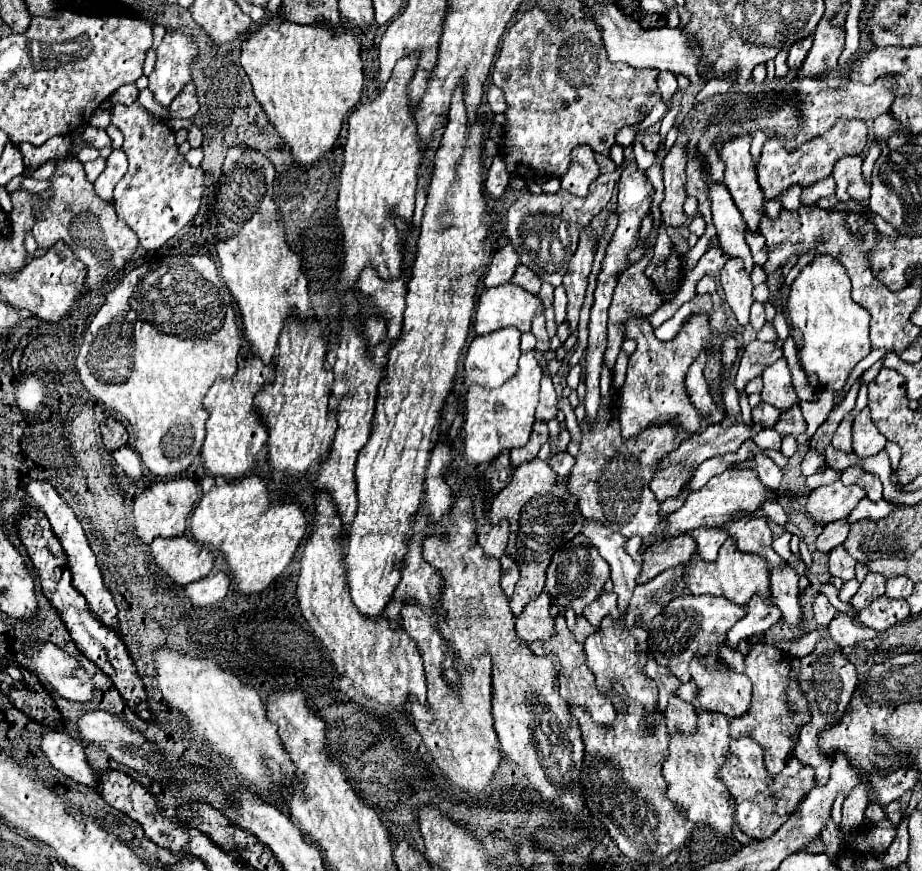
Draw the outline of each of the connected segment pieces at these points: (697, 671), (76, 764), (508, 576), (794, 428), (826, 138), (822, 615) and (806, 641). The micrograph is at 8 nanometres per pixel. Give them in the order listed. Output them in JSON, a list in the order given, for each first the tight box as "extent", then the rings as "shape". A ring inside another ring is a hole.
[{"extent":[690,655,752,717],"shape":[[[702,655],[692,657],[690,675],[696,683],[696,701],[704,709],[714,709],[728,717],[736,717],[748,711],[752,685],[746,673],[730,677],[730,665],[720,665],[716,671],[706,671]]]},{"extent":[40,731,100,787],"shape":[[[50,731],[42,733],[40,747],[44,755],[48,757],[50,765],[68,775],[70,779],[88,785],[88,787],[98,787],[98,777],[100,773],[94,773],[90,765],[86,763],[84,757],[84,747],[74,741],[70,735],[60,733],[60,731]]]},{"extent":[500,555,520,598],"shape":[[[504,555],[504,557],[500,559],[500,563],[502,563],[502,577],[500,585],[505,595],[510,598],[514,593],[517,582],[519,581],[520,571],[518,565],[516,565],[508,555]]]},{"extent":[774,405,806,435],"shape":[[[796,405],[796,407],[792,407],[792,409],[782,411],[774,429],[776,429],[780,435],[786,435],[786,433],[792,433],[792,435],[804,433],[804,431],[806,431],[806,421],[804,421],[804,417],[802,417],[800,407]]]},{"extent":[756,119,866,199],"shape":[[[850,119],[850,121],[838,121],[830,131],[818,135],[818,139],[810,139],[810,143],[802,143],[802,147],[794,151],[786,151],[786,143],[782,143],[782,137],[768,139],[764,143],[760,161],[756,165],[758,173],[758,183],[766,195],[766,199],[776,199],[784,189],[790,185],[814,185],[816,181],[826,179],[832,173],[834,163],[842,155],[858,155],[862,153],[866,145],[866,125],[864,121]]]},{"extent":[814,593,836,627],"shape":[[[820,593],[816,599],[814,599],[814,617],[816,617],[816,623],[822,625],[822,627],[828,627],[830,621],[834,619],[834,613],[836,609],[832,607],[832,603],[828,601],[828,597],[824,593]]]},{"extent":[776,631,820,655],"shape":[[[810,631],[806,633],[804,637],[800,637],[798,641],[792,639],[792,641],[782,641],[782,643],[776,643],[780,649],[784,649],[788,655],[808,655],[810,651],[814,651],[816,643],[818,643],[818,637],[820,633],[818,631]]]}]

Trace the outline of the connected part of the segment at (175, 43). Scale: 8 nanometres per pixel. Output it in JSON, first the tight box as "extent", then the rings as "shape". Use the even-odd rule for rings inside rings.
{"extent":[148,33,196,107],"shape":[[[166,33],[162,45],[156,49],[156,67],[148,77],[148,89],[162,107],[168,107],[190,81],[190,63],[196,53],[196,45],[182,33]]]}

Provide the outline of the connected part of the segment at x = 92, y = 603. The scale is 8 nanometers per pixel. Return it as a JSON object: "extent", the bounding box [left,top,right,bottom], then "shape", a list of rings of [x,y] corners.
{"extent":[26,479,118,629],"shape":[[[38,479],[28,481],[28,483],[26,483],[26,493],[28,493],[28,497],[36,503],[36,507],[40,507],[40,509],[46,513],[46,517],[48,517],[48,521],[50,521],[50,525],[52,525],[52,531],[54,531],[54,535],[58,537],[58,541],[60,541],[60,545],[62,545],[62,549],[64,549],[64,553],[66,553],[66,557],[68,557],[68,569],[70,569],[70,573],[72,573],[72,583],[74,583],[74,587],[86,597],[90,611],[92,611],[104,625],[108,625],[108,627],[112,627],[112,629],[118,629],[116,603],[114,603],[112,595],[108,593],[108,589],[106,589],[104,583],[102,583],[102,573],[100,573],[100,569],[98,569],[98,565],[96,565],[96,557],[94,557],[94,553],[92,553],[92,549],[90,549],[90,545],[88,545],[88,539],[86,539],[86,535],[84,535],[84,529],[82,529],[82,525],[78,523],[74,511],[68,507],[68,503],[58,495],[58,491],[56,491],[48,481],[38,481]]]}

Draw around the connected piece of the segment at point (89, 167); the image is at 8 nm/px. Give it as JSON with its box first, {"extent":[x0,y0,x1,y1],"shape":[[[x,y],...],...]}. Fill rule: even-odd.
{"extent":[84,157,106,182],"shape":[[[98,157],[94,161],[85,163],[84,170],[86,171],[88,180],[94,182],[100,173],[104,171],[104,167],[106,167],[106,159],[102,159],[102,157]]]}

